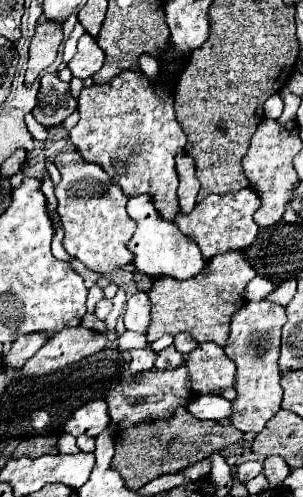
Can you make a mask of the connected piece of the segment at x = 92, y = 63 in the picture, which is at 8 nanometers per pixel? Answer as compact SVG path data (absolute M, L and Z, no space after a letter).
M83 34L79 38L79 44L77 44L77 54L73 56L73 60L69 62L69 70L73 72L75 78L81 78L81 80L87 80L91 78L95 72L101 70L105 62L105 54L103 50L97 46L95 38L91 38L89 34Z

